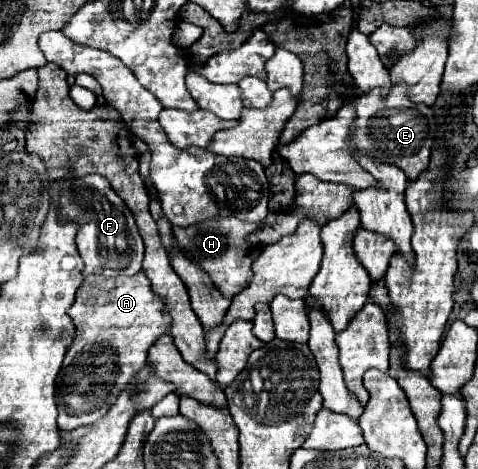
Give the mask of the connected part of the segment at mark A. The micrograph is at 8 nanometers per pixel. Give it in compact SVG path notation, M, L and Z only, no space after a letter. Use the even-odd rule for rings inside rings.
M140 270L138 274L134 274L134 276L114 276L107 278L102 275L89 275L85 277L82 286L80 286L78 292L76 292L76 302L72 304L72 308L68 308L68 316L72 318L72 322L74 322L74 326L76 326L76 334L74 334L72 346L68 348L68 352L66 352L66 356L64 356L64 364L62 364L62 370L60 370L58 380L56 380L56 404L58 404L58 412L60 412L60 414L58 414L58 428L70 432L70 430L74 430L74 428L78 428L78 426L96 422L98 418L102 418L102 416L114 406L114 402L116 402L116 398L120 396L120 392L128 388L128 382L130 382L130 380L134 378L134 374L146 364L150 346L152 346L162 334L166 334L166 332L170 330L172 316L166 312L166 300L152 290L152 284L150 284L148 276L146 276L142 270Z

